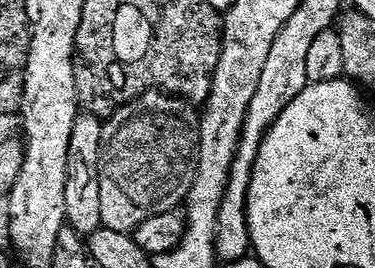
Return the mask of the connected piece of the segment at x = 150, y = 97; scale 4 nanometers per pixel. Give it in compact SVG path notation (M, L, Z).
M147 91L107 116L100 150L103 226L132 233L142 221L158 217L158 213L175 211L187 200L196 180L196 166L200 163L201 118L201 112L187 99L166 91Z

